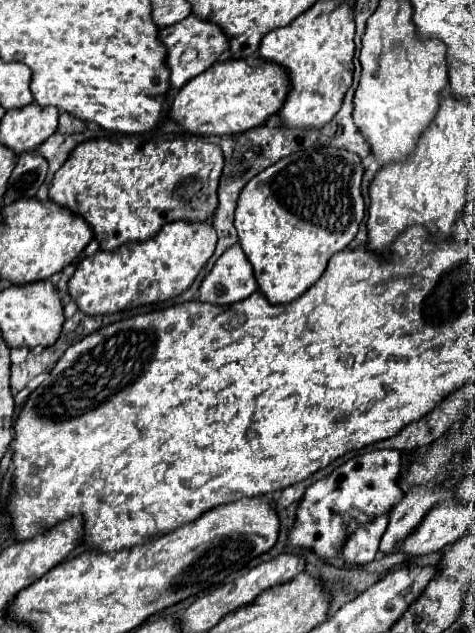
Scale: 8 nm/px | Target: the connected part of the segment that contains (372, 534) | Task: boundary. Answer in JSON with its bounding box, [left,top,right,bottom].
[343,516,387,566]

